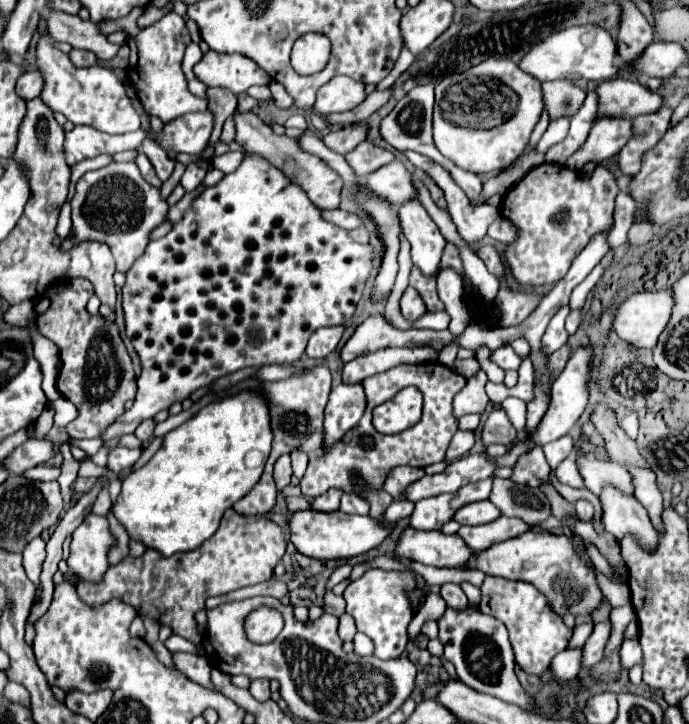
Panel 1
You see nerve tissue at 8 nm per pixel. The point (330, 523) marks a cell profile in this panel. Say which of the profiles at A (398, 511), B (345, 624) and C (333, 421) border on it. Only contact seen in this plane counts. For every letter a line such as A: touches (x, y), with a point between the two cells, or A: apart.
A: touches (388, 521)
B: apart
C: apart

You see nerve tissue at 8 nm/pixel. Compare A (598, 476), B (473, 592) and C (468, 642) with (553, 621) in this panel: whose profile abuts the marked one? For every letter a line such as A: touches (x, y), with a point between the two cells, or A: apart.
A: apart
B: touches (480, 597)
C: touches (506, 629)

